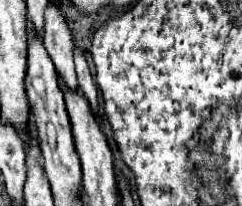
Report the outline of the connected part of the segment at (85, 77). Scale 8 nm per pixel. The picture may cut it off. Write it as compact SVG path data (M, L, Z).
M75 48L75 68L77 68L77 78L79 78L79 88L83 92L83 96L87 98L91 110L97 114L99 110L99 102L97 102L97 86L91 78L91 72L89 72L89 64L83 56L83 52L79 48Z

